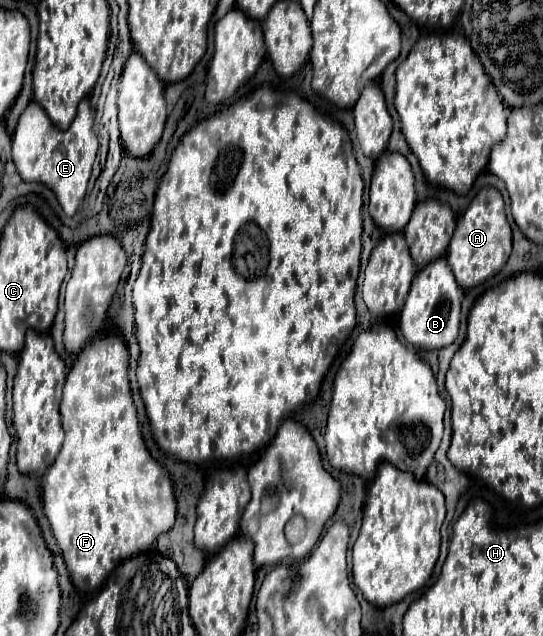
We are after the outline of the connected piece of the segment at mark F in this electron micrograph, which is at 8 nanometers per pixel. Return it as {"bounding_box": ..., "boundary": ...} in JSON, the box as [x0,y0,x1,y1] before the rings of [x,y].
{"bounding_box":[41,335,175,593],"boundary":[[[99,335],[77,353],[67,373],[61,401],[65,441],[55,461],[41,477],[43,509],[61,547],[67,571],[73,585],[87,593],[99,591],[119,561],[147,551],[155,543],[155,537],[169,531],[175,523],[175,483],[169,471],[149,455],[143,443],[137,411],[131,399],[127,367],[129,351],[121,335]]]}

